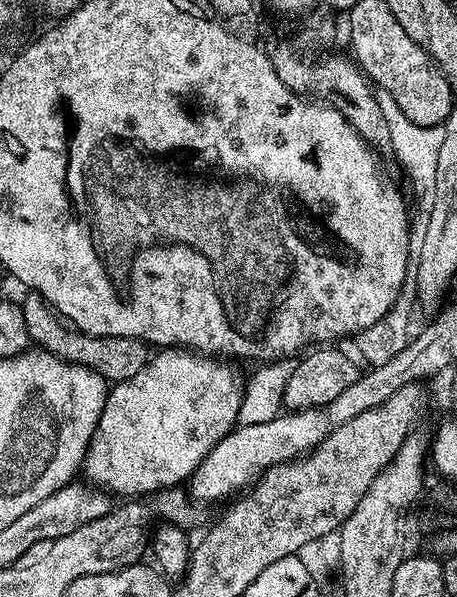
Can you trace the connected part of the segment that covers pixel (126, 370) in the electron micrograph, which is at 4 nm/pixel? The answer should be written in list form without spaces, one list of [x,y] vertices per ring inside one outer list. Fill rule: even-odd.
[[[28,292],[23,295],[23,299],[28,301],[28,310],[22,307],[22,316],[26,318],[26,328],[32,326],[31,332],[28,333],[29,339],[36,334],[31,341],[34,342],[40,338],[36,346],[38,347],[42,342],[44,344],[39,349],[45,350],[46,347],[52,346],[52,354],[62,361],[76,362],[80,366],[88,366],[92,370],[97,370],[104,379],[112,384],[130,380],[130,376],[142,372],[142,368],[148,363],[149,347],[137,338],[93,338],[90,334],[81,334],[79,330],[65,325],[55,309],[44,301],[41,294]]]

